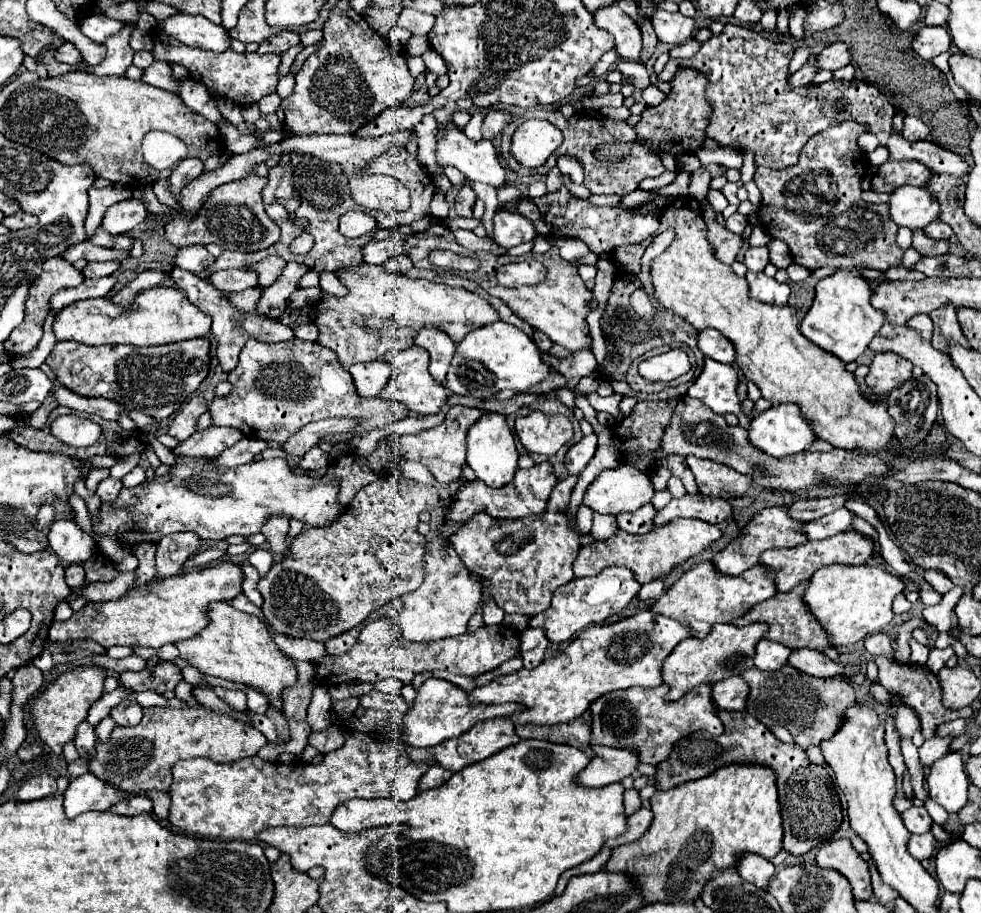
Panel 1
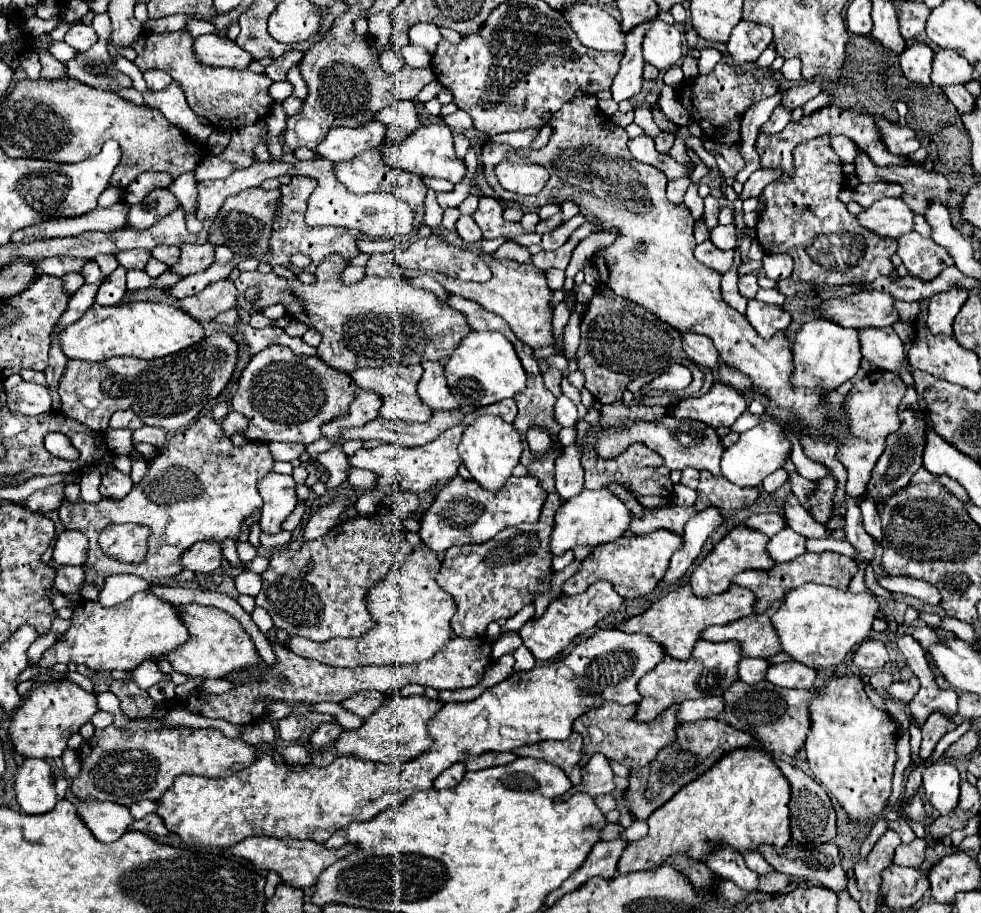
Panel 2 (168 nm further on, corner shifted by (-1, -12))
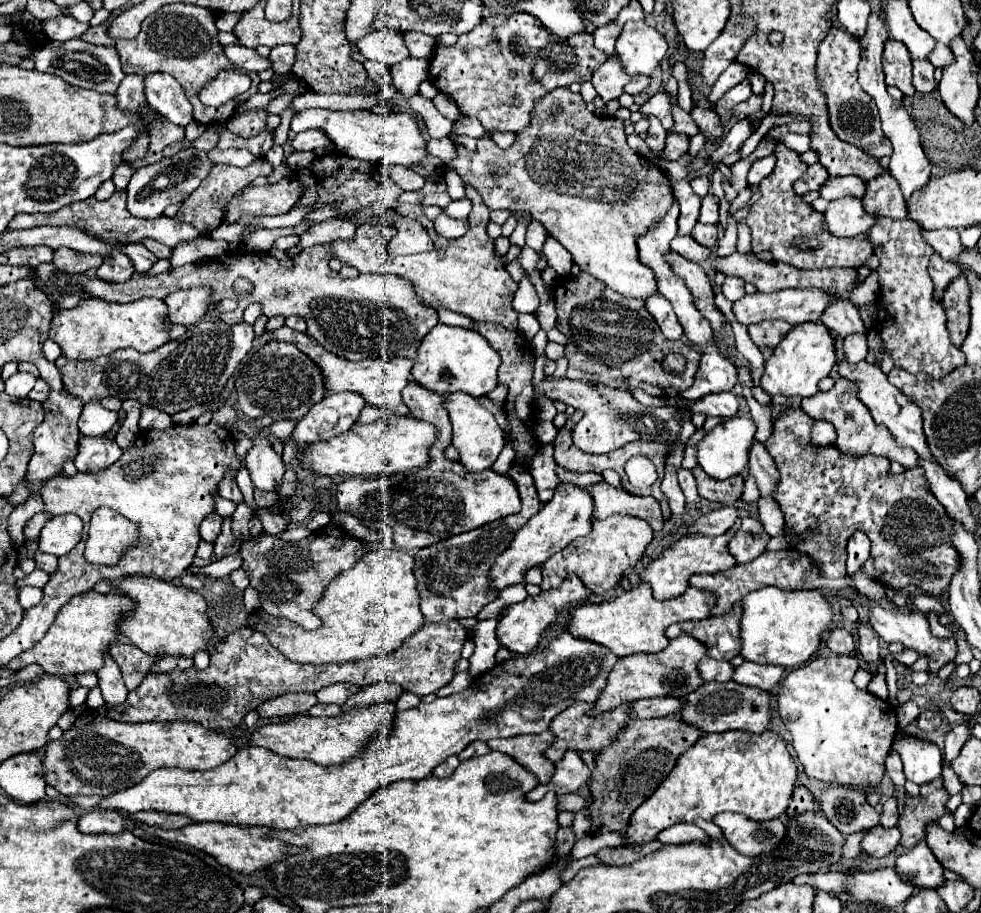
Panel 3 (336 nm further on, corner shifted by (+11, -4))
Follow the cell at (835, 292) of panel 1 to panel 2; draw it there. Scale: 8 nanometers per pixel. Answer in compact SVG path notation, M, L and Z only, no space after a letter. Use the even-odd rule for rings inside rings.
M811 320L809 324L803 324L803 328L797 332L793 342L793 364L795 370L791 374L791 384L795 388L819 388L821 392L837 390L843 382L851 380L859 370L861 350L859 350L859 336L855 328L843 328L829 320Z

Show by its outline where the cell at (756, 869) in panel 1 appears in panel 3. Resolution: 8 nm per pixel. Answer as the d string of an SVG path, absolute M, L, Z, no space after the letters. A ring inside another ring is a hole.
M675 824L667 830L663 830L657 840L661 840L663 844L683 844L683 842L701 842L701 844L709 844L711 838L705 834L705 830L701 830L695 824Z

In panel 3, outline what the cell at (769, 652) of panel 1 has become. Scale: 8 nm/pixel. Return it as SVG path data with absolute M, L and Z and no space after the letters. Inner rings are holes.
M705 656L701 662L699 662L699 672L703 672L703 680L717 680L717 682L727 682L731 680L733 672L735 672L735 666L727 660L715 660L715 658L709 658Z

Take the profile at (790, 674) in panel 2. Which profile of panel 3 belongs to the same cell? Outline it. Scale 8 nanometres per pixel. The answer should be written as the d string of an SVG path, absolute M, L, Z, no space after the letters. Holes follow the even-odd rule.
M743 662L737 670L733 680L747 686L757 686L763 690L773 690L785 676L787 668L773 666L773 664L755 664L755 662Z

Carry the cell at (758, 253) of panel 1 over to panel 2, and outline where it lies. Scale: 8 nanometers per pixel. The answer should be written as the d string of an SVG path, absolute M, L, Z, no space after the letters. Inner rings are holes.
M755 272L745 274L745 276L739 278L739 292L741 292L741 296L751 300L751 298L755 298L757 290L759 290L759 286L757 286L757 274Z

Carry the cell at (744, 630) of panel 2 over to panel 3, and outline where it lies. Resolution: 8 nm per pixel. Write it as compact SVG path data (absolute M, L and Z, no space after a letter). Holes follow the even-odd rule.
M739 602L735 608L731 608L731 612L723 616L673 624L671 628L667 628L667 636L677 638L681 634L691 634L709 646L711 658L731 660L739 654L739 646L741 646L741 638L739 638L741 616L743 616L743 604Z

